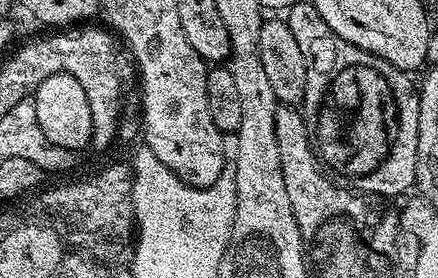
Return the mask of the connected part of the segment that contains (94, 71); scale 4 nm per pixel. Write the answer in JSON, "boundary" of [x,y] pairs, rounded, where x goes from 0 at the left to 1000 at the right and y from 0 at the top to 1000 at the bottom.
{"boundary":[[[221,90],[148,104],[103,133],[112,144],[112,183],[66,183],[62,147],[46,158],[57,173],[57,313],[73,335],[119,270],[171,277],[171,291],[189,306],[189,335],[199,335],[199,363],[208,378],[217,529],[221,514],[224,536],[240,543],[249,525],[260,525],[281,381],[281,327],[267,317],[267,255],[258,255],[258,169],[249,169],[249,140],[240,140],[240,122],[221,126]]]}

